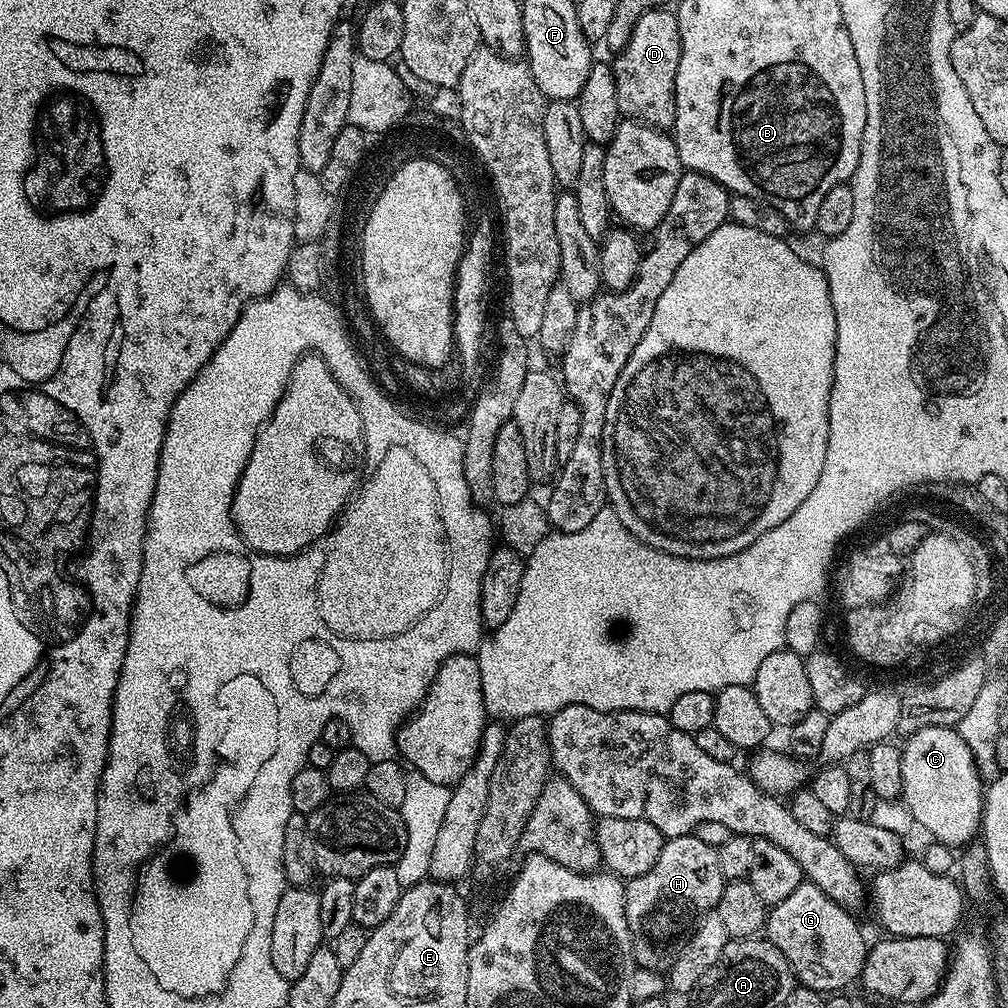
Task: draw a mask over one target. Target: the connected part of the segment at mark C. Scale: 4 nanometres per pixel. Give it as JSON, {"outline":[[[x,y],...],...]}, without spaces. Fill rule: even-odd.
{"outline":[[[925,724],[911,733],[905,744],[902,744],[902,803],[912,815],[913,821],[920,824],[932,835],[933,841],[963,846],[973,843],[982,828],[984,814],[985,785],[980,779],[970,746],[962,742],[955,727],[943,728],[940,724]]]}

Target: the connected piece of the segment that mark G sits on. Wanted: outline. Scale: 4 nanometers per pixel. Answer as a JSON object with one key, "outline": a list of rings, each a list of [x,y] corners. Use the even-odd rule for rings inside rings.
{"outline":[[[805,882],[784,901],[771,905],[766,938],[782,950],[803,987],[821,994],[836,994],[847,984],[855,985],[859,981],[868,957],[869,941],[864,941],[852,916],[855,915],[849,909],[831,900],[818,886]]]}

